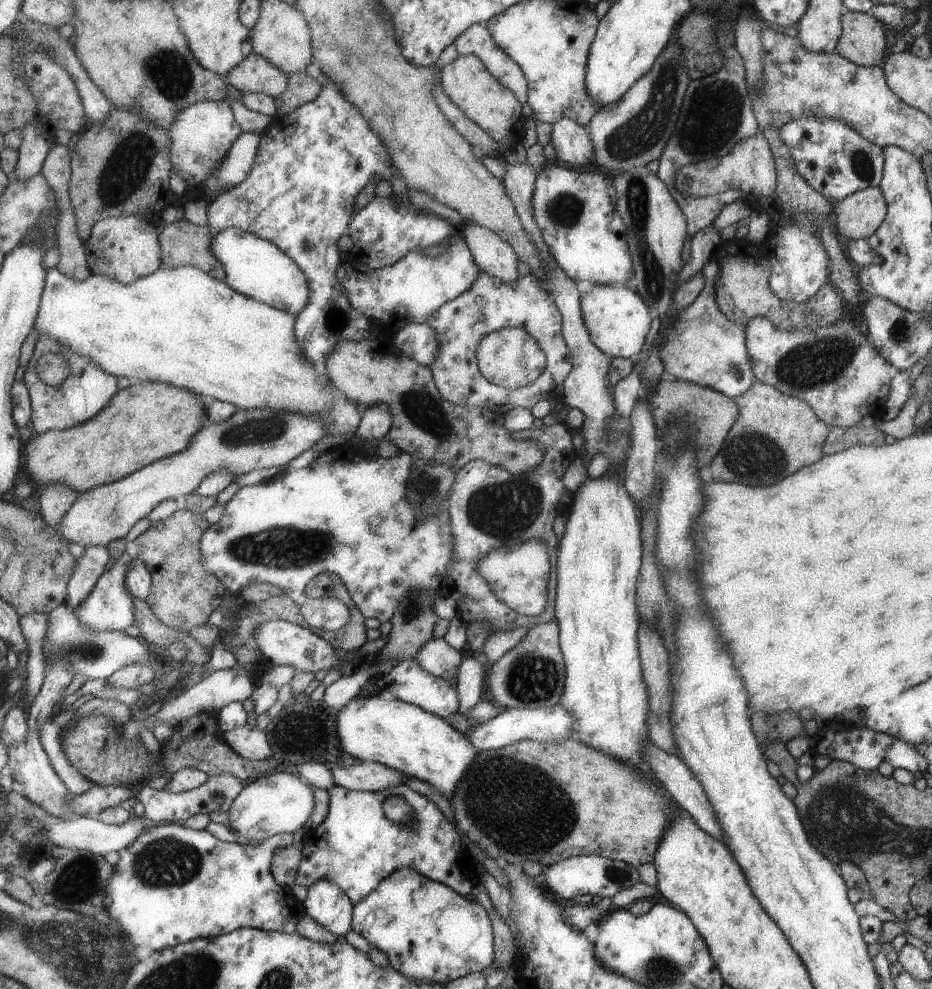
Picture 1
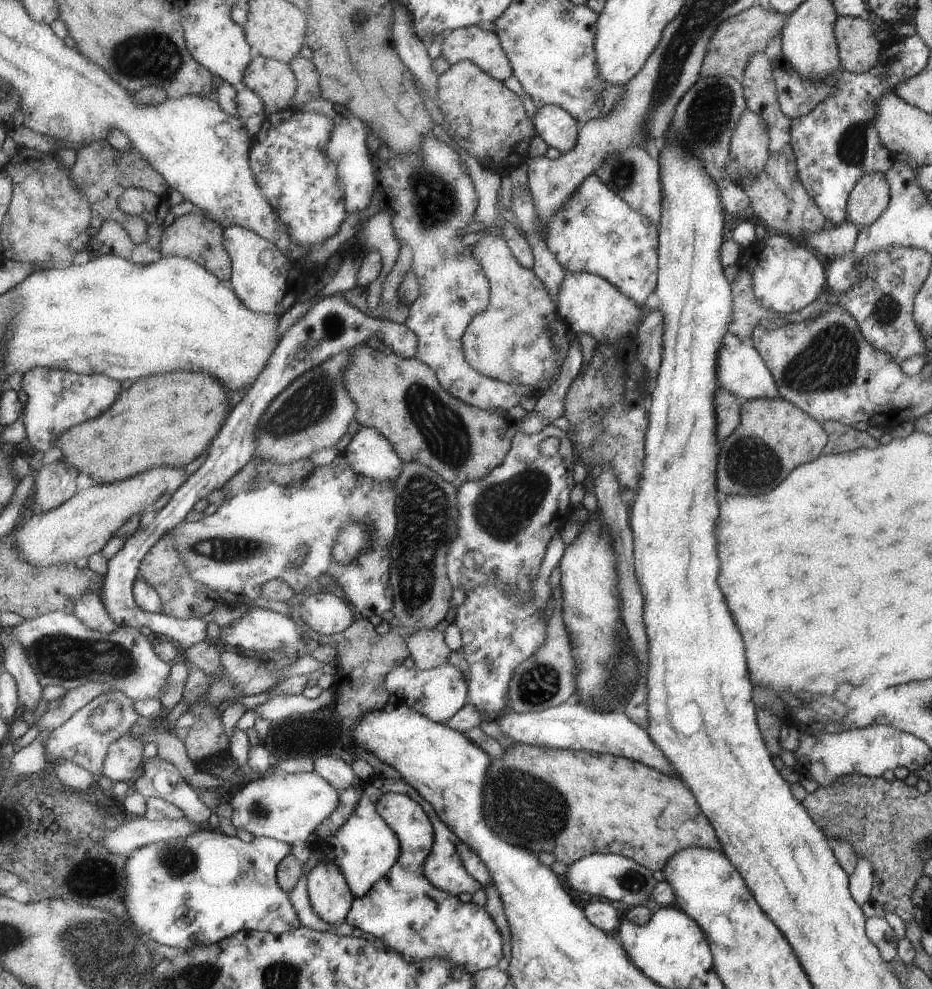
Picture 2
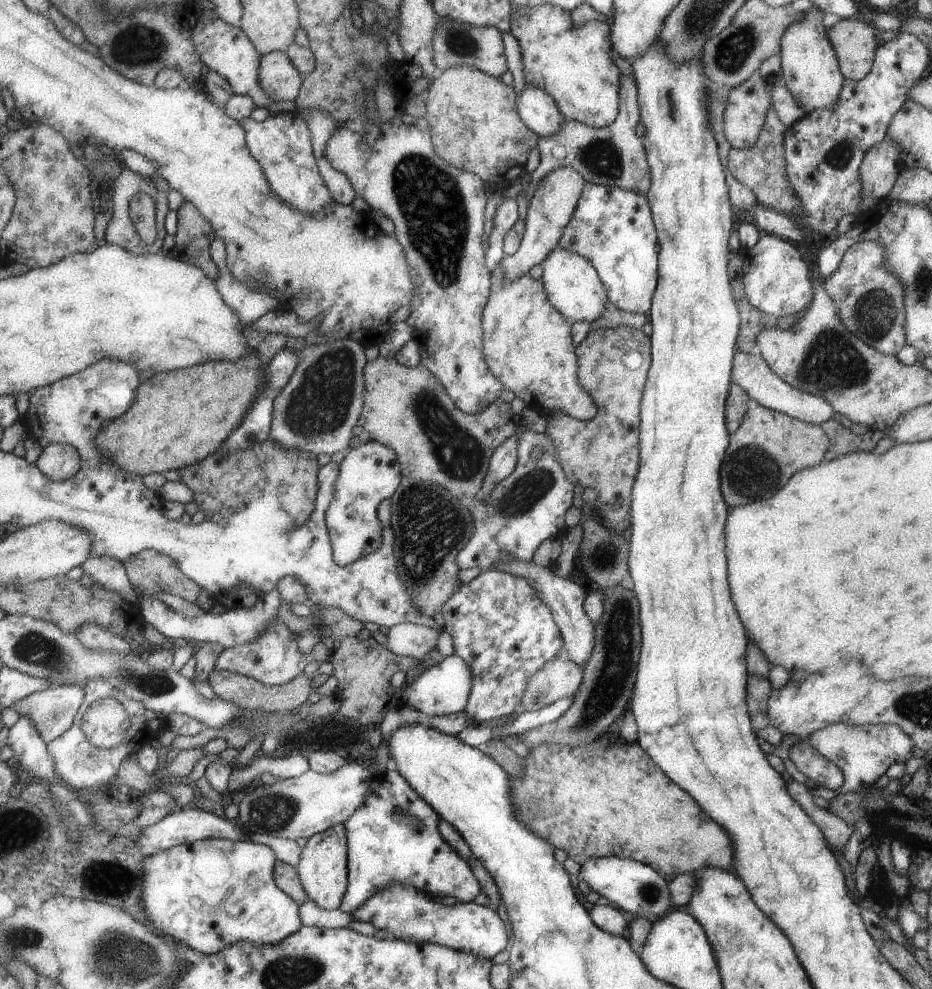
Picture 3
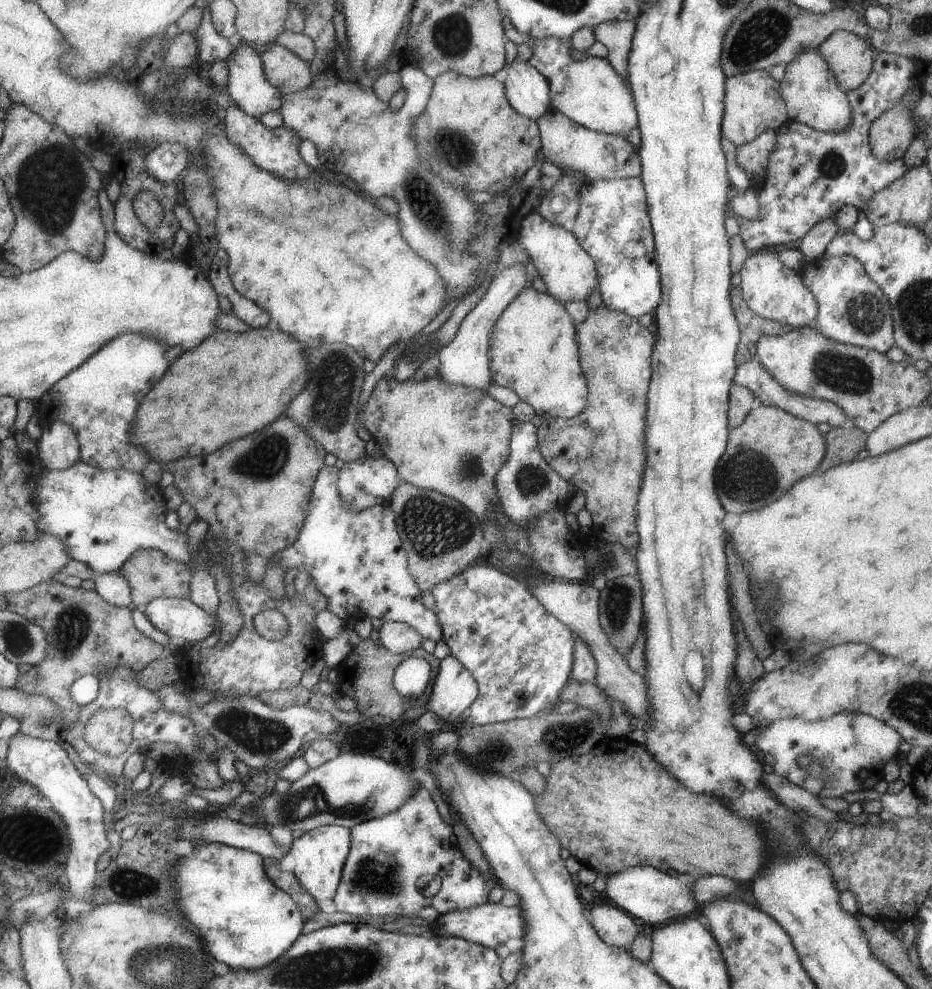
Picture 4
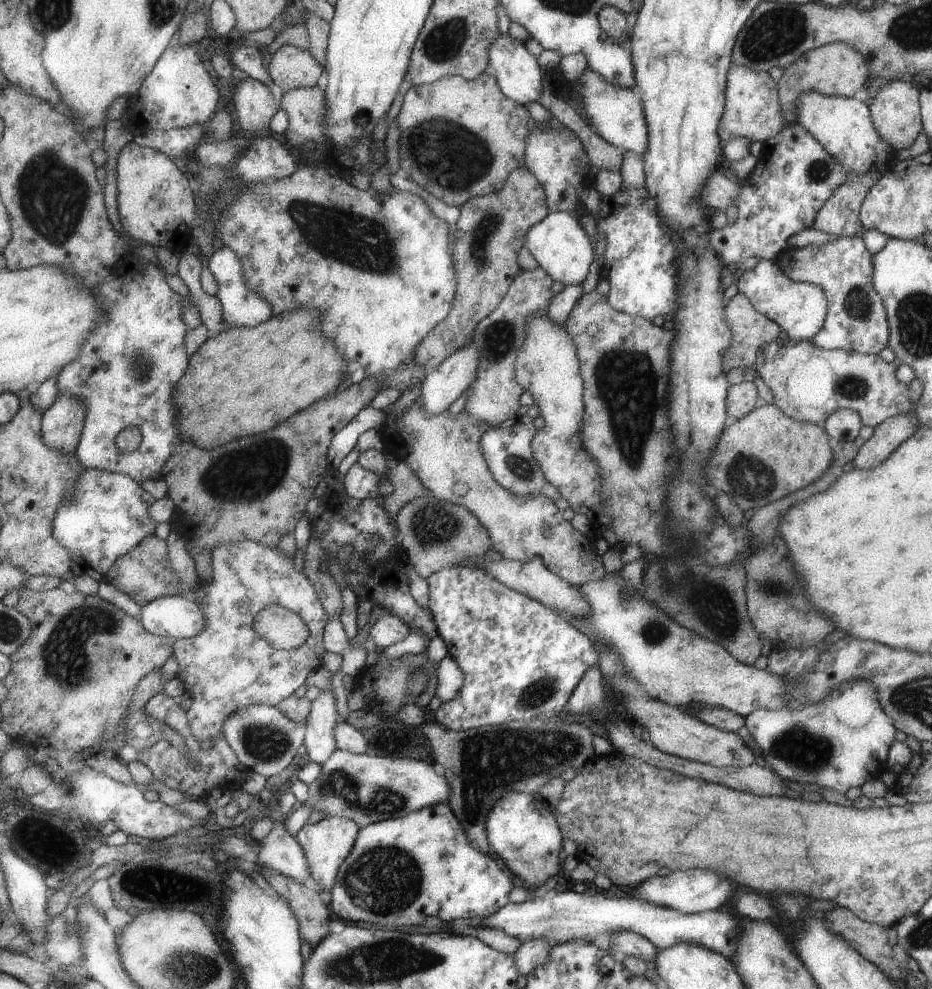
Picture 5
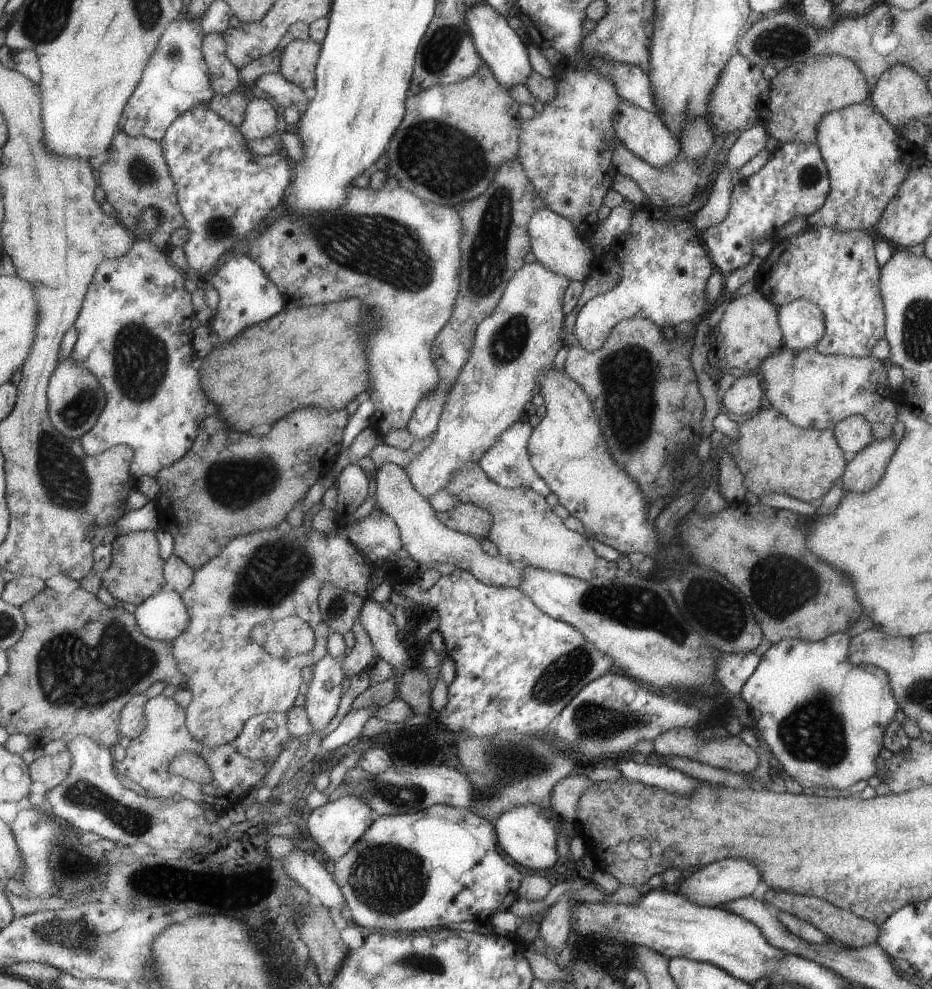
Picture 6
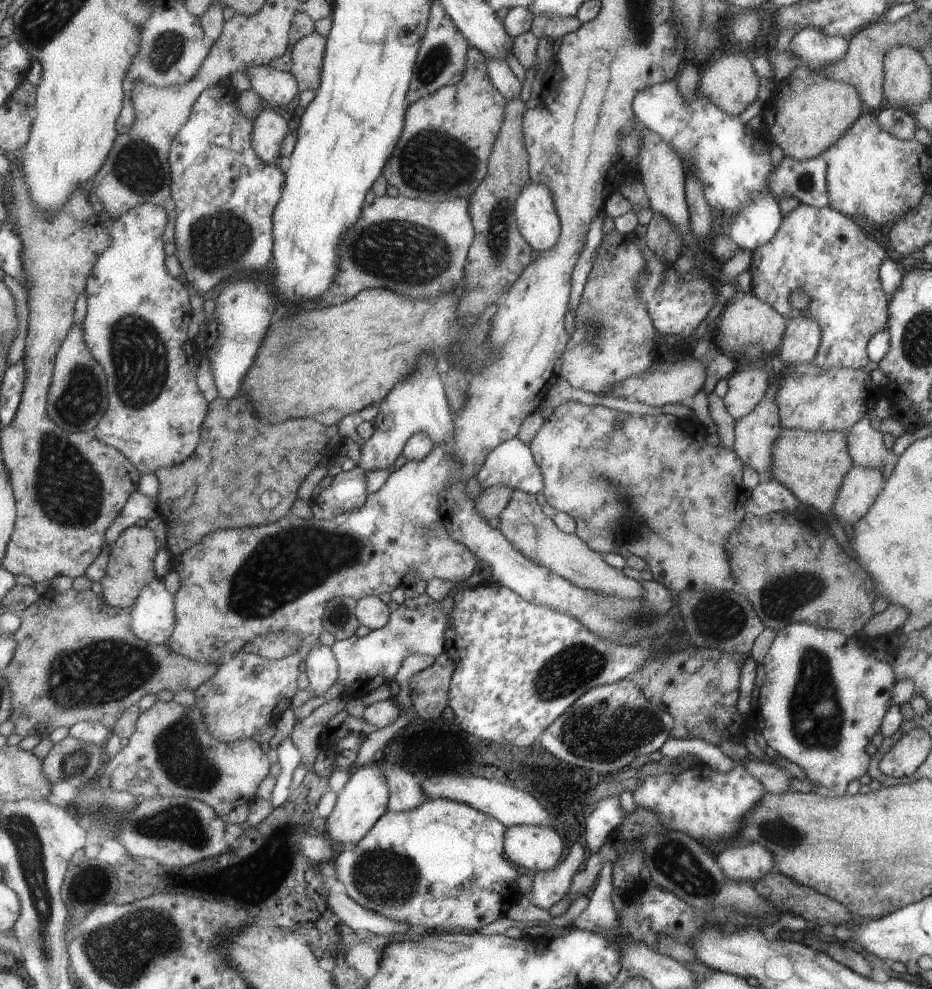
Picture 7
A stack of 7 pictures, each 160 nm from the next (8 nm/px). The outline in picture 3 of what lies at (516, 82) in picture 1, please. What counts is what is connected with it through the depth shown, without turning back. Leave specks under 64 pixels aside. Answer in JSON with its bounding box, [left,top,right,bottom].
[432,17,507,77]

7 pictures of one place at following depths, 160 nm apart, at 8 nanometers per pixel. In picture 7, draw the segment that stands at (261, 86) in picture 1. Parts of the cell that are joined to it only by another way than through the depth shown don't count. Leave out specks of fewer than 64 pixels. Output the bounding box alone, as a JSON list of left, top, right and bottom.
[291,32,327,92]

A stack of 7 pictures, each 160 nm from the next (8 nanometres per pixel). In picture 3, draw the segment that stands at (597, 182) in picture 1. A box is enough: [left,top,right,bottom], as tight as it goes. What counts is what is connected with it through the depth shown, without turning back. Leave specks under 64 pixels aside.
[558,182,657,315]

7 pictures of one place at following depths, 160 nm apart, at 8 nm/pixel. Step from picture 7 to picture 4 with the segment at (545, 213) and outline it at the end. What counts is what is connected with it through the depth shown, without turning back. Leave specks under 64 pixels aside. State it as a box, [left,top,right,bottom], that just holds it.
[516,212,599,304]

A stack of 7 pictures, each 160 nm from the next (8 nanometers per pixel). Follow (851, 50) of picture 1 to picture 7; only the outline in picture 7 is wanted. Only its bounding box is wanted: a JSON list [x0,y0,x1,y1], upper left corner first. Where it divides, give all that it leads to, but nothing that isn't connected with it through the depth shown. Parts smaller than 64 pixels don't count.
[763,66,864,160]

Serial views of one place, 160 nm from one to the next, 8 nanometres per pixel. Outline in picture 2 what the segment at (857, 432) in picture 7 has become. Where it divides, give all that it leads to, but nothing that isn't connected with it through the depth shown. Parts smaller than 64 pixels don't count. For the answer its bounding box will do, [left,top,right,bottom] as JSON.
[717,334,779,401]

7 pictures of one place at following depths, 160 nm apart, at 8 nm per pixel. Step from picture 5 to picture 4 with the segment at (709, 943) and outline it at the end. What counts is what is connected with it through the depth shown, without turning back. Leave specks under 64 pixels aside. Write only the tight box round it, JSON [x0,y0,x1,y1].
[432,901,527,949]

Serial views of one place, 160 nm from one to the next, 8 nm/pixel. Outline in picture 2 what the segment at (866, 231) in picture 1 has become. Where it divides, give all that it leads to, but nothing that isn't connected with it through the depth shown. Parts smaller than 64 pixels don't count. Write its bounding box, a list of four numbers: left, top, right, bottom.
[845,171,891,232]

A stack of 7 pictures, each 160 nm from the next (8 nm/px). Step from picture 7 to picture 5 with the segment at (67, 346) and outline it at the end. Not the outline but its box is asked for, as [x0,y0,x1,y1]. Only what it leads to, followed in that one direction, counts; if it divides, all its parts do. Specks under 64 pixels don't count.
[43,390,87,453]

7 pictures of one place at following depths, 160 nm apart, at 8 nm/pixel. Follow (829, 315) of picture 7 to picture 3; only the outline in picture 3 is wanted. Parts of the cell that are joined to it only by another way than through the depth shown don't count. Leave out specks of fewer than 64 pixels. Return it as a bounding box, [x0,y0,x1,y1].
[822,241,905,355]

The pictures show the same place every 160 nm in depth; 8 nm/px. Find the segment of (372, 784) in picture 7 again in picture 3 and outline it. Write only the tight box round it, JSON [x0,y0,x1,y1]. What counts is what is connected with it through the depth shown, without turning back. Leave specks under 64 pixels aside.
[295,823,348,911]

